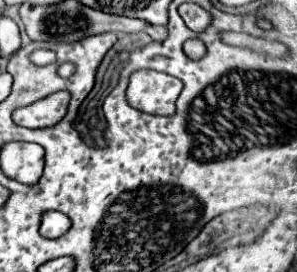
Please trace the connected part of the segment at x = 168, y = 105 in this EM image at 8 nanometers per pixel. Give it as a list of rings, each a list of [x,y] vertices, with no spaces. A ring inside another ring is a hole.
[[[151,70],[135,71],[129,79],[127,101],[131,107],[153,115],[175,115],[175,101],[183,83],[170,75]]]

